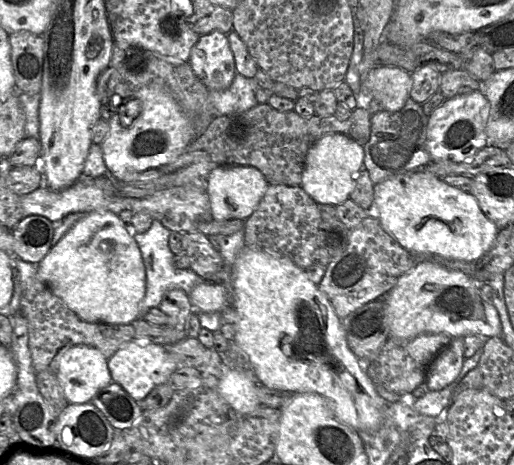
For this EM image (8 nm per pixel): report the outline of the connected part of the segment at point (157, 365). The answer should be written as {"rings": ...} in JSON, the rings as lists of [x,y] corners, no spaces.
{"rings":[[[137,338],[108,359],[108,369],[112,380],[136,402],[141,402],[156,386],[169,382],[178,368],[174,357],[166,347],[147,339]]]}

